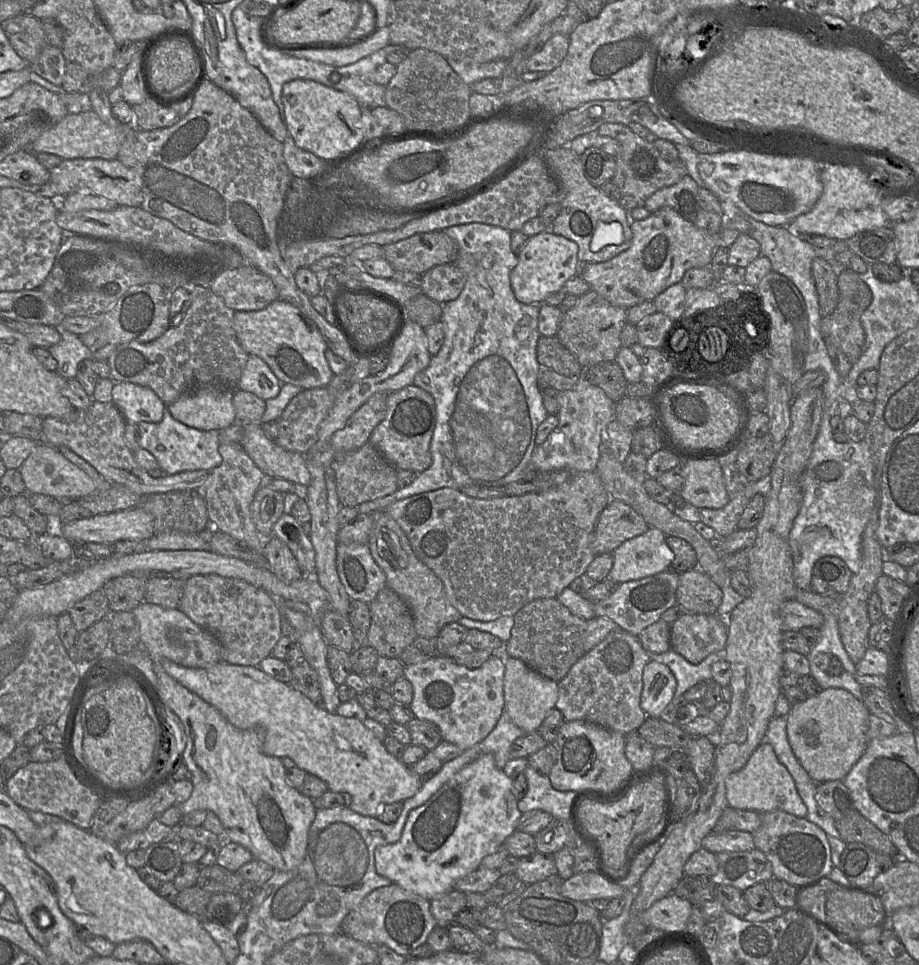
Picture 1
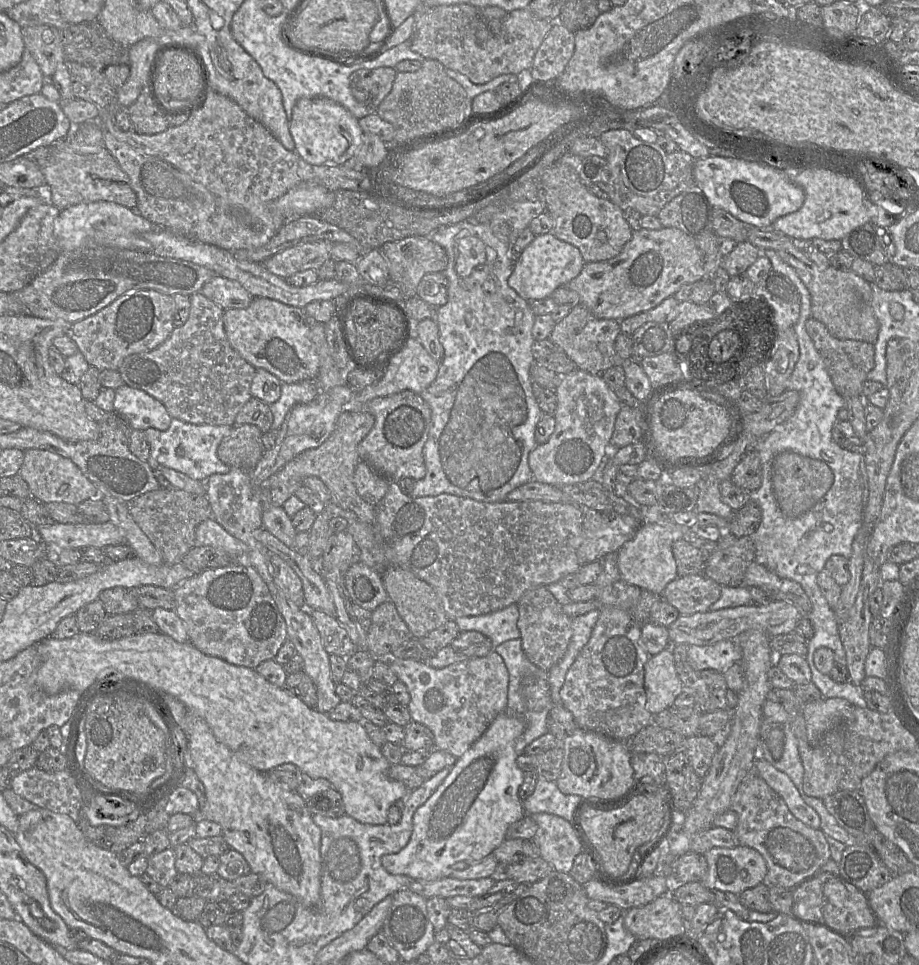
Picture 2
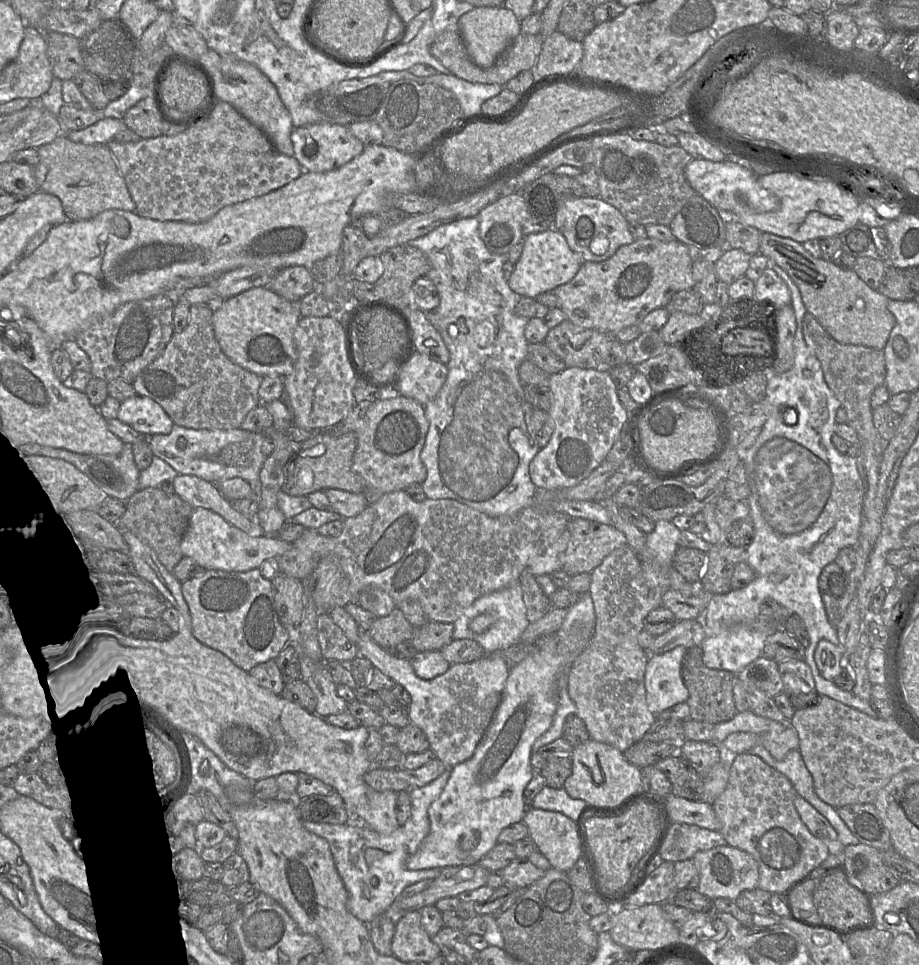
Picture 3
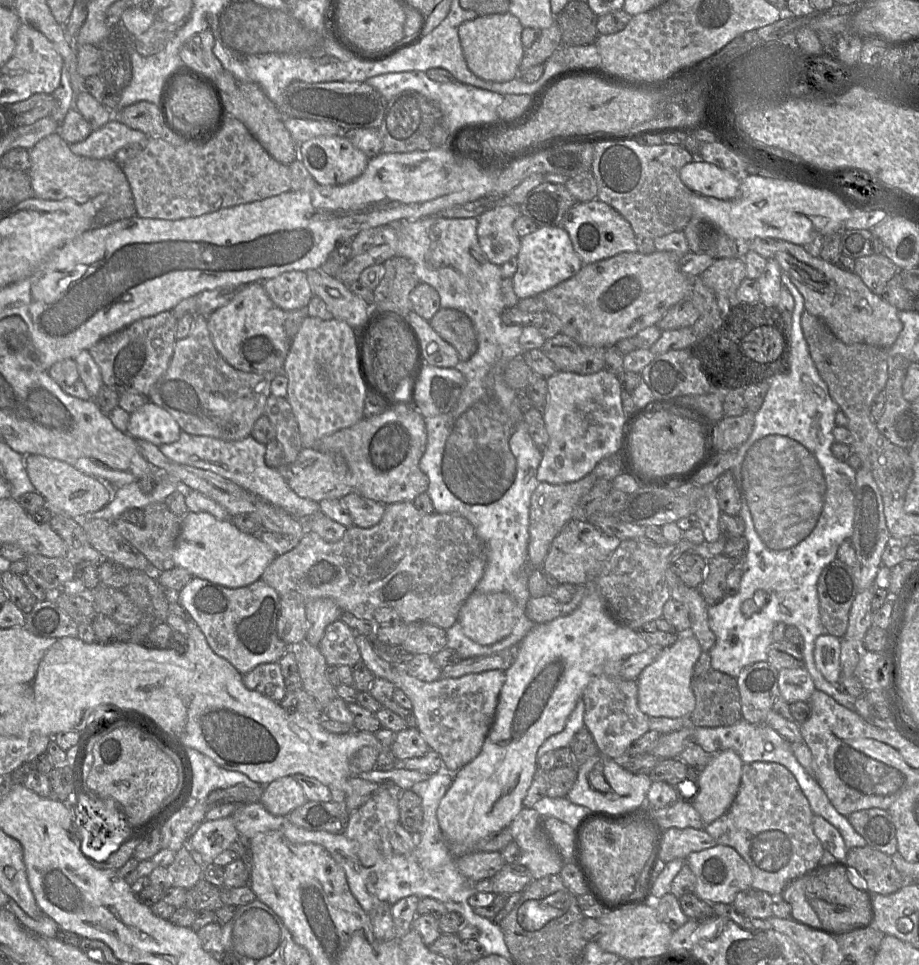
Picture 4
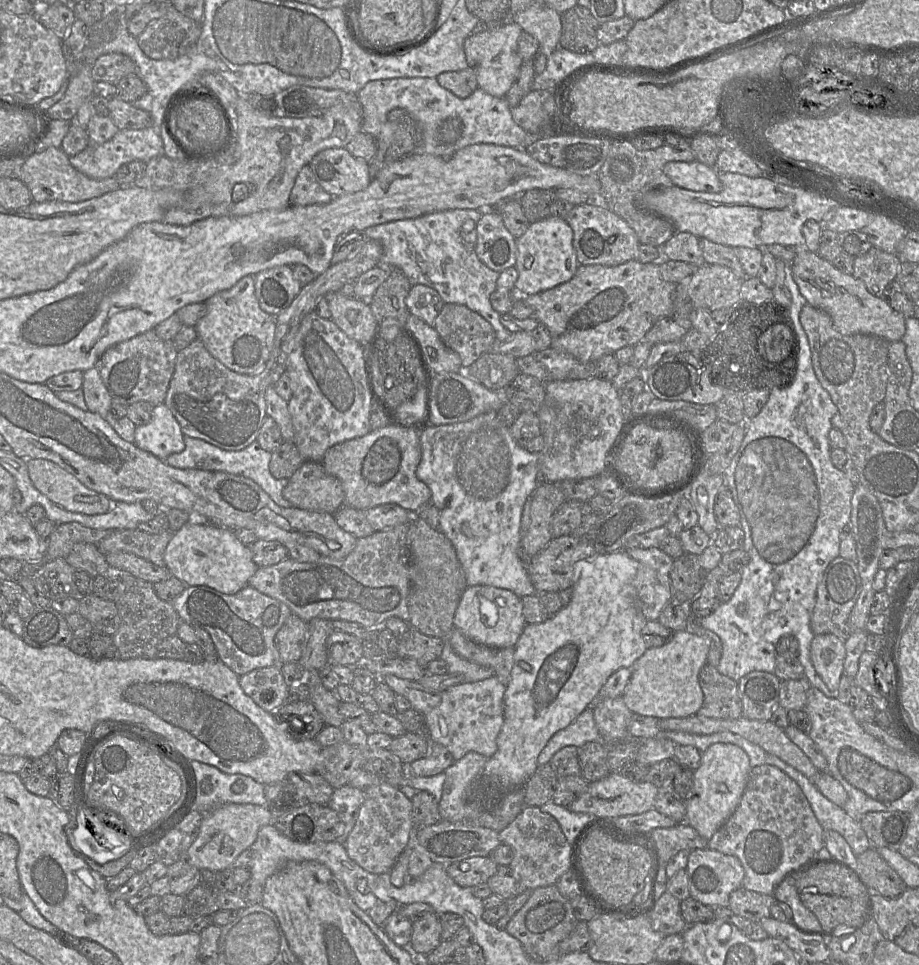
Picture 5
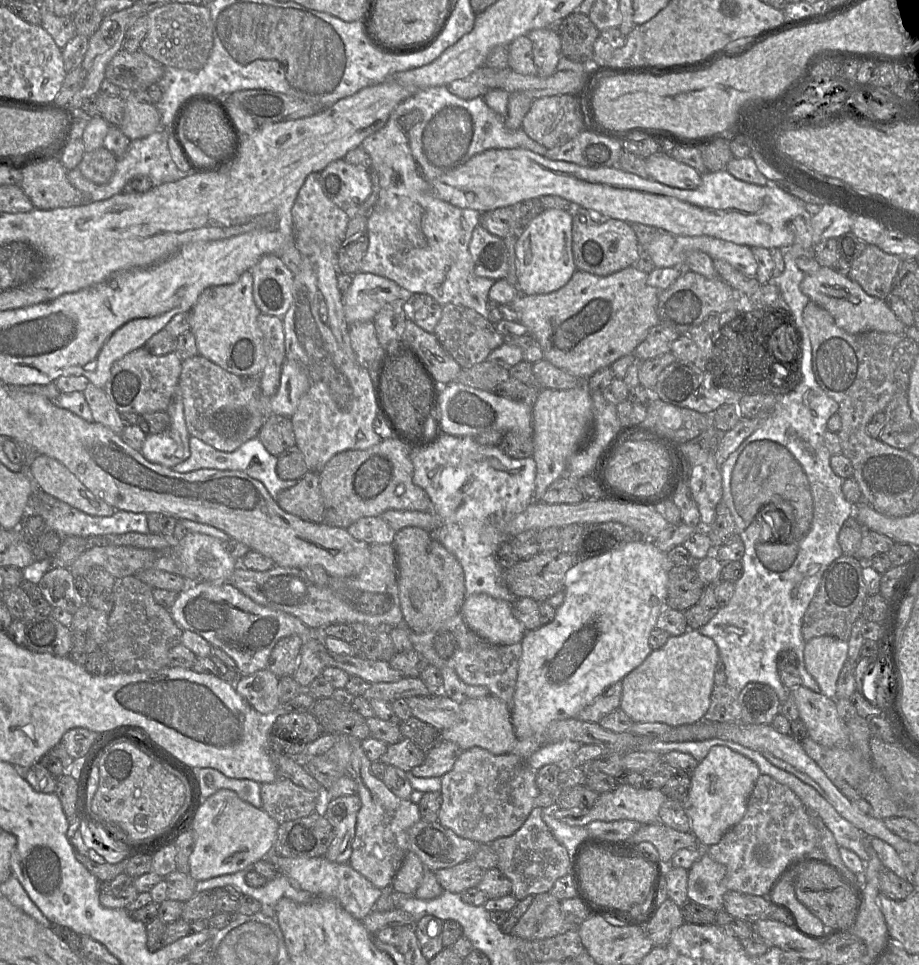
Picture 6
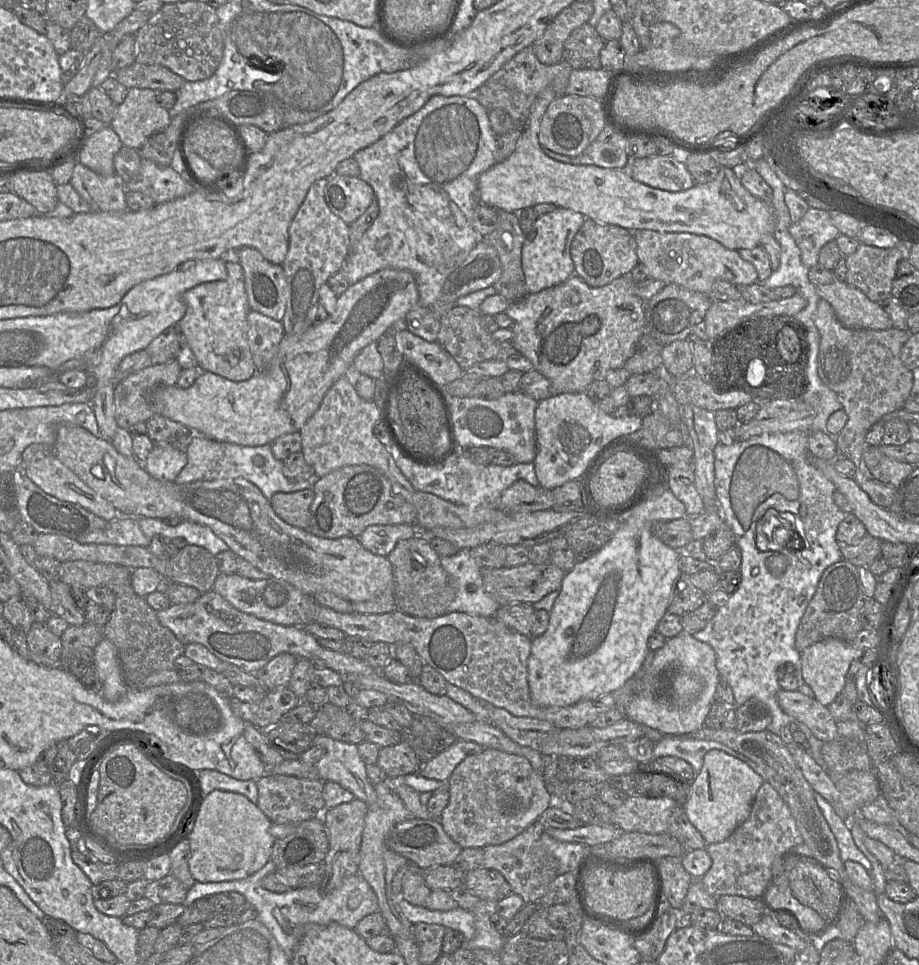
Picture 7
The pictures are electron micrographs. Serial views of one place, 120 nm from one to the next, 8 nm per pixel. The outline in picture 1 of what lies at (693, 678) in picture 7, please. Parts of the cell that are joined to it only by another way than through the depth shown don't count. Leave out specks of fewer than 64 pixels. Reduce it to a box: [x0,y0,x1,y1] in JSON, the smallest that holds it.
[640,660,676,717]

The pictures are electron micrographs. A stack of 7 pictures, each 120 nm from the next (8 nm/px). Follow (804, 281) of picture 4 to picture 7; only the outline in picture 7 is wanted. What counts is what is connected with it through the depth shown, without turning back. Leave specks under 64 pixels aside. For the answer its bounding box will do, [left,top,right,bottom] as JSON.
[816,279,892,330]

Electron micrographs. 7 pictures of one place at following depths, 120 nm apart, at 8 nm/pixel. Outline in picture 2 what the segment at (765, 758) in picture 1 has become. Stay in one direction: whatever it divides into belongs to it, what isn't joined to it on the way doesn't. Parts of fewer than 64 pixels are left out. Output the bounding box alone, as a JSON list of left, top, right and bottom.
[754,758,820,829]

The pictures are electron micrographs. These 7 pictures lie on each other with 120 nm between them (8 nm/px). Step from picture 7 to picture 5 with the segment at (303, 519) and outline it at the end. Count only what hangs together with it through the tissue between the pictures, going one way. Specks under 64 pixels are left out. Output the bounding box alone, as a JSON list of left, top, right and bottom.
[283,460,345,514]

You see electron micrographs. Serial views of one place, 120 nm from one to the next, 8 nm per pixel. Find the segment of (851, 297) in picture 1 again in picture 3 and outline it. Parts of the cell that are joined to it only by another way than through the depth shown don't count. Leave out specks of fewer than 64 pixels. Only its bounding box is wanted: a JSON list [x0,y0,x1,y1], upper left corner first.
[802,312,889,456]

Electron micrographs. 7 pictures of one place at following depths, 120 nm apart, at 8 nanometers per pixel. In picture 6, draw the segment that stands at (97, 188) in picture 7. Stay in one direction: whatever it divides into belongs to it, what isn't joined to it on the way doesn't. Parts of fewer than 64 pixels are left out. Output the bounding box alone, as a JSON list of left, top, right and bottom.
[77,146,117,185]

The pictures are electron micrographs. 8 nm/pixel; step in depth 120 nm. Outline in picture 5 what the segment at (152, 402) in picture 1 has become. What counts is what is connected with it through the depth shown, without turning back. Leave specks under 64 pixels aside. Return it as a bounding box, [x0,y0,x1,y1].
[134,404,185,460]

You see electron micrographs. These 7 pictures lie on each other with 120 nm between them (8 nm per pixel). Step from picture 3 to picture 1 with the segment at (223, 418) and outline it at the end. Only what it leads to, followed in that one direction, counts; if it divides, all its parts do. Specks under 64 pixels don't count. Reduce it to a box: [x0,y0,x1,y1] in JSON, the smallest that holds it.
[107,284,248,406]

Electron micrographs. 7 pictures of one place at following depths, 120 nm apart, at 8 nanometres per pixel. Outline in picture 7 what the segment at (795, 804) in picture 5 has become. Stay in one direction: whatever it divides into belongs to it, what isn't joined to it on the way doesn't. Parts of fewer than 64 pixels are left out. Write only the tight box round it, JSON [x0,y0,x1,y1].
[701,781,803,898]

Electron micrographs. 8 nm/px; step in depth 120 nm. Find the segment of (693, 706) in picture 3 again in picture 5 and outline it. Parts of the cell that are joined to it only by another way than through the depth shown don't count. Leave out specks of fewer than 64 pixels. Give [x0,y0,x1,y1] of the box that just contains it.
[696,663,742,719]

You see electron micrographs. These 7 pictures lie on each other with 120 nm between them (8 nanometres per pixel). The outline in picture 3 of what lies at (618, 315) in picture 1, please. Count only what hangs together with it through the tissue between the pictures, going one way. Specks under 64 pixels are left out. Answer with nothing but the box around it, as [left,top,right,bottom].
[544,319,613,371]

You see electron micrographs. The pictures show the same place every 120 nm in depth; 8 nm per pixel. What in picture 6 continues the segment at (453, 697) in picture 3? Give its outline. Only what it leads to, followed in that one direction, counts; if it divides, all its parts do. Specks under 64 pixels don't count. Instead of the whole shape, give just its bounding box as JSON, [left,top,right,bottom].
[441,694,516,755]

